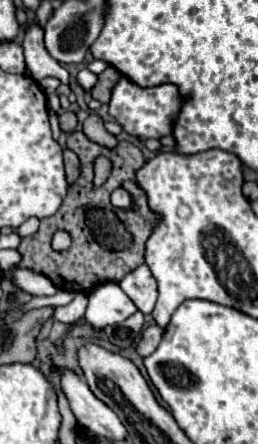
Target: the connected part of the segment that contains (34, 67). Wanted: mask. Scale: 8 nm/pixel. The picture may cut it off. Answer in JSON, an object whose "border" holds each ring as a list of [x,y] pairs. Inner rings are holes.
{"border":[[[37,22],[25,30],[23,50],[25,50],[25,62],[27,62],[27,70],[31,72],[31,78],[39,82],[43,78],[53,76],[53,78],[59,78],[63,84],[69,84],[67,70],[57,60],[53,60],[45,50],[43,30],[39,28]]]}

